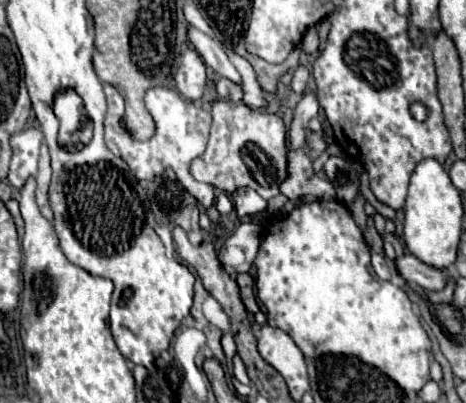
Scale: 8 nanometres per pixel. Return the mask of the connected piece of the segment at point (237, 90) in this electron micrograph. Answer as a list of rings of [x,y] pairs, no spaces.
[[[225,77],[219,79],[217,93],[219,93],[219,97],[223,97],[227,101],[233,101],[233,103],[243,101],[243,85],[241,83],[233,83],[233,81],[225,79]]]

